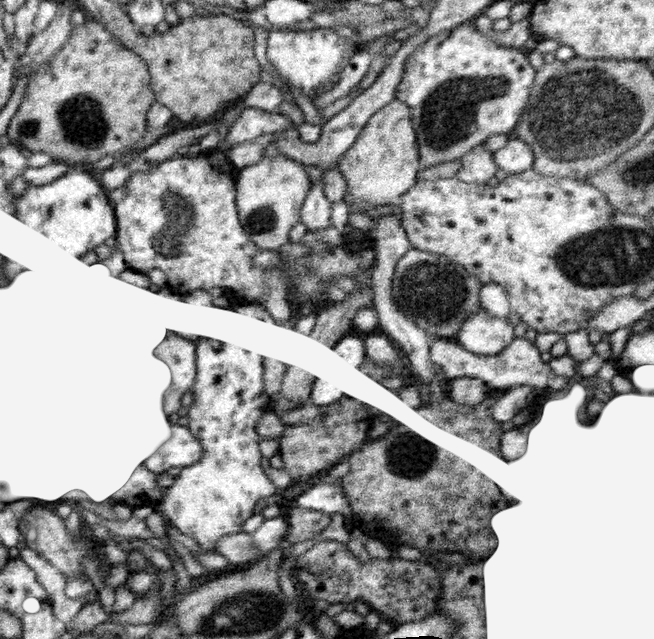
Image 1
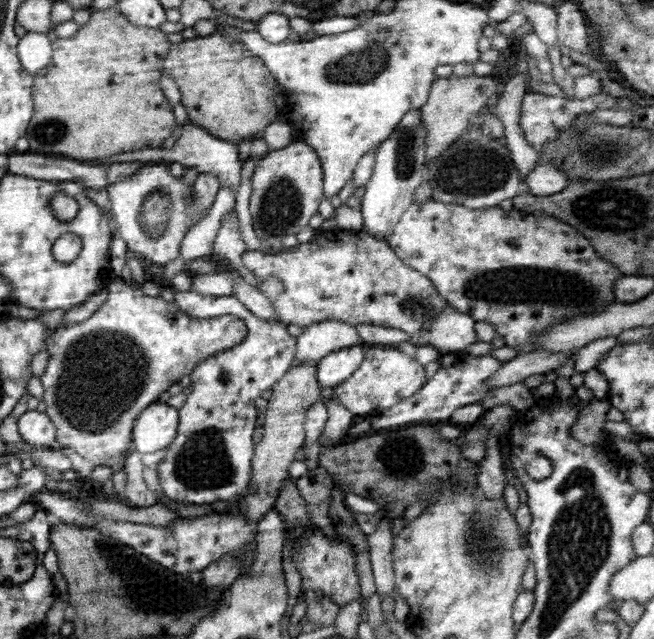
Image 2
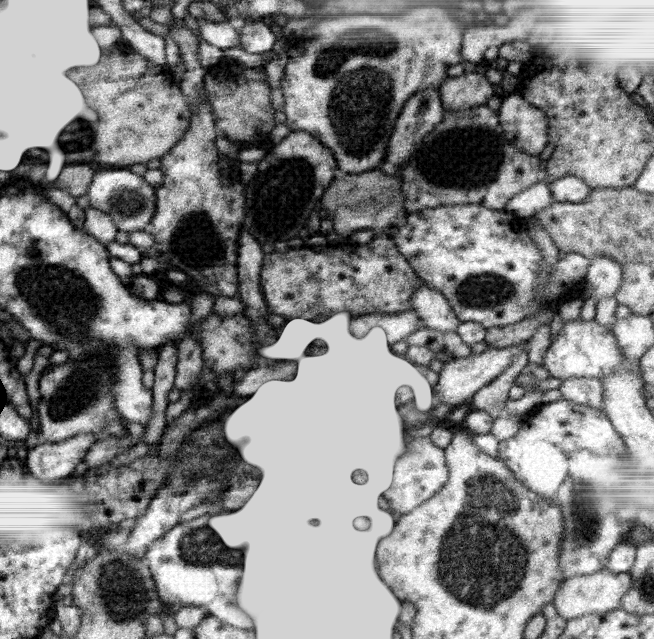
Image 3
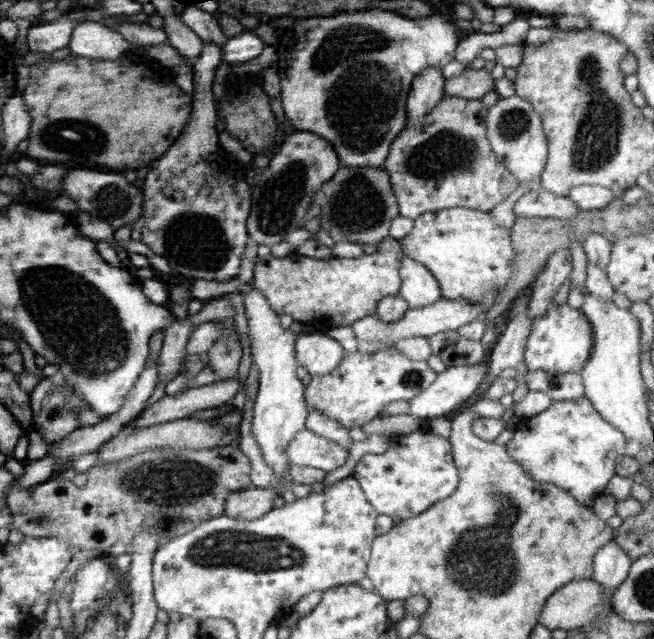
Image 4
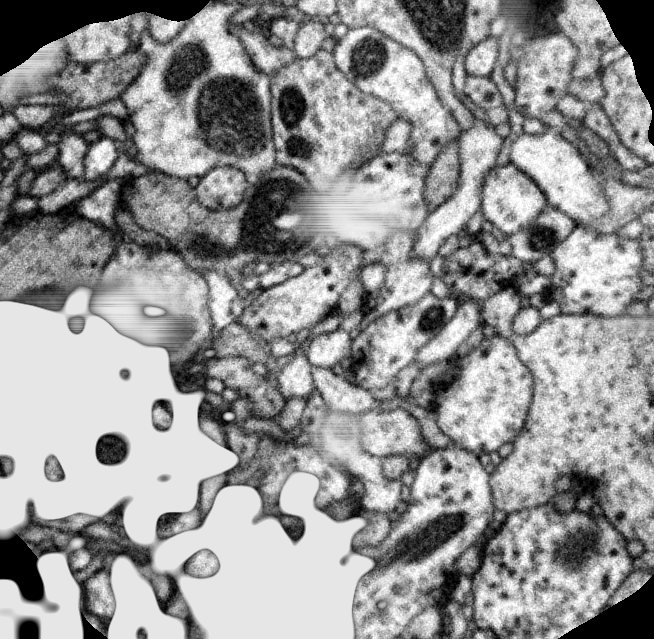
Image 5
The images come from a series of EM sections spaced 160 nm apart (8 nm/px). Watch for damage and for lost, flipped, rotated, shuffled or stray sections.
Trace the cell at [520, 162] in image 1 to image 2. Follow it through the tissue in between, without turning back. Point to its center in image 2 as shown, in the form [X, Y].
[546, 180]

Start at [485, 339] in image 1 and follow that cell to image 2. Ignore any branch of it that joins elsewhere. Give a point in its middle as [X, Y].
[452, 332]

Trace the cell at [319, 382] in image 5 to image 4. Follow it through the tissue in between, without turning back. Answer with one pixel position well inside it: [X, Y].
[329, 428]

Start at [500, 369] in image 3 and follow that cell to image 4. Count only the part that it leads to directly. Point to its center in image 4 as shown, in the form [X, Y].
[452, 390]

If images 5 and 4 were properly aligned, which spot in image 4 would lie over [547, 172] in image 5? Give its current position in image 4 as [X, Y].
[592, 326]

